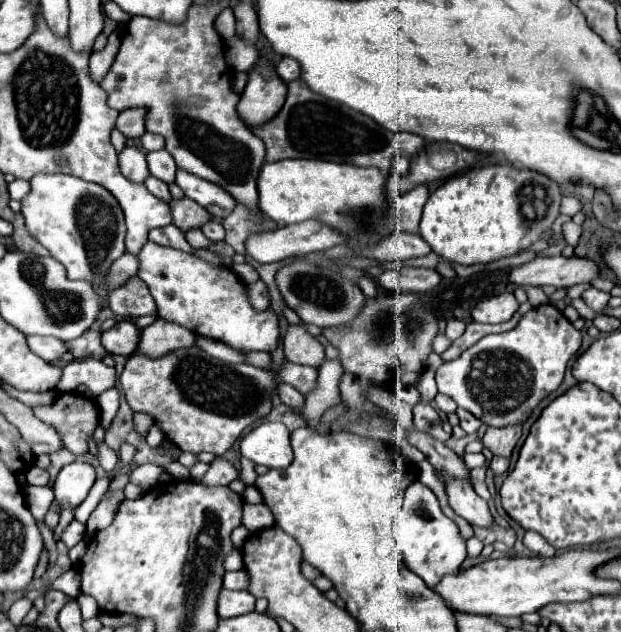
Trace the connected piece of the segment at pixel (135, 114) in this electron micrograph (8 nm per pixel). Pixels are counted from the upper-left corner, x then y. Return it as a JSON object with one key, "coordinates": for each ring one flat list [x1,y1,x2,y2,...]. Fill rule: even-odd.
{"coordinates":[[125,109,117,117,117,129,125,137,141,137,145,133,143,125,143,109]]}

